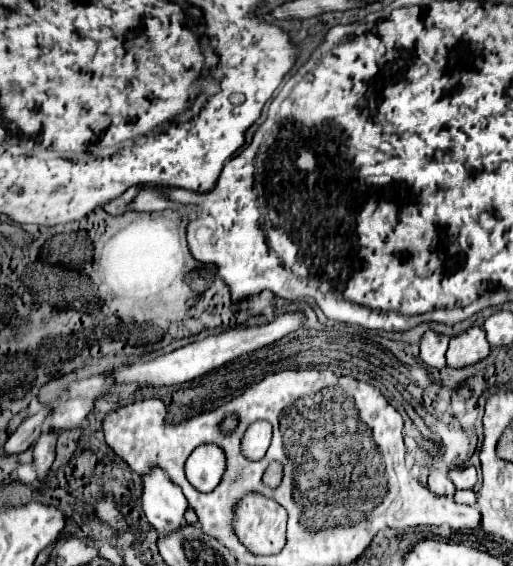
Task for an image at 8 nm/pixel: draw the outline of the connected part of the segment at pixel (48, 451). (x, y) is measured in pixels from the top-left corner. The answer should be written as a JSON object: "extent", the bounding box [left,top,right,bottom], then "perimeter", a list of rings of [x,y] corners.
{"extent":[34,432,56,482],"perimeter":[[[44,432],[36,444],[34,444],[34,468],[38,472],[38,480],[44,482],[48,472],[50,472],[50,466],[54,462],[54,446],[56,446],[56,434],[52,432]]]}

